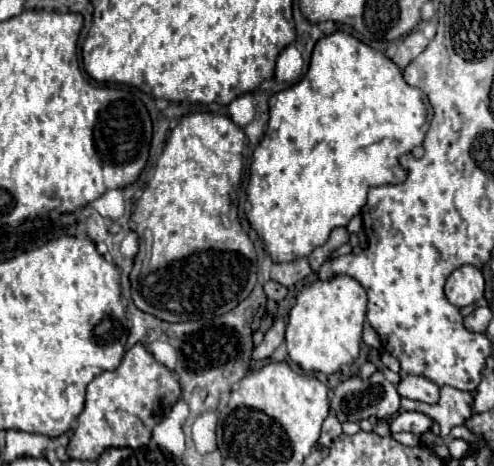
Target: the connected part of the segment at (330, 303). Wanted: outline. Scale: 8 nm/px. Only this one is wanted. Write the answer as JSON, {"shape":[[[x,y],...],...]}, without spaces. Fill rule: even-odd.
{"shape":[[[335,275],[327,281],[317,279],[303,285],[287,317],[285,343],[289,357],[305,371],[321,371],[327,375],[341,371],[343,365],[351,365],[359,355],[365,307],[367,293],[349,275]]]}

